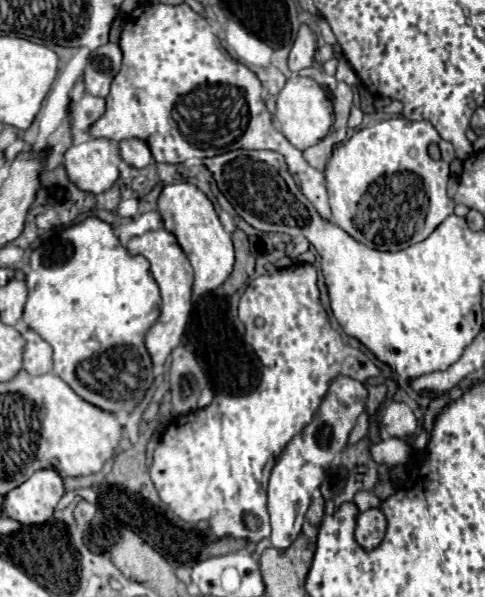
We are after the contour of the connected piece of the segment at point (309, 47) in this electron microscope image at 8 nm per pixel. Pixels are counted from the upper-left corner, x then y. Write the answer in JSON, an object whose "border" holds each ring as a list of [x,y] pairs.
{"border":[[[302,25],[298,29],[298,37],[292,45],[288,67],[292,73],[298,73],[304,67],[310,67],[314,63],[314,51],[316,51],[316,35],[308,25]]]}

